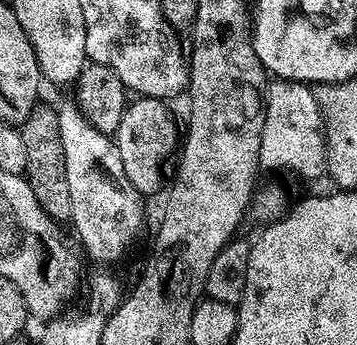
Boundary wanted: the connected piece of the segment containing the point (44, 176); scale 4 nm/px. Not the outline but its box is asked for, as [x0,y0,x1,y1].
[19,107,72,222]

